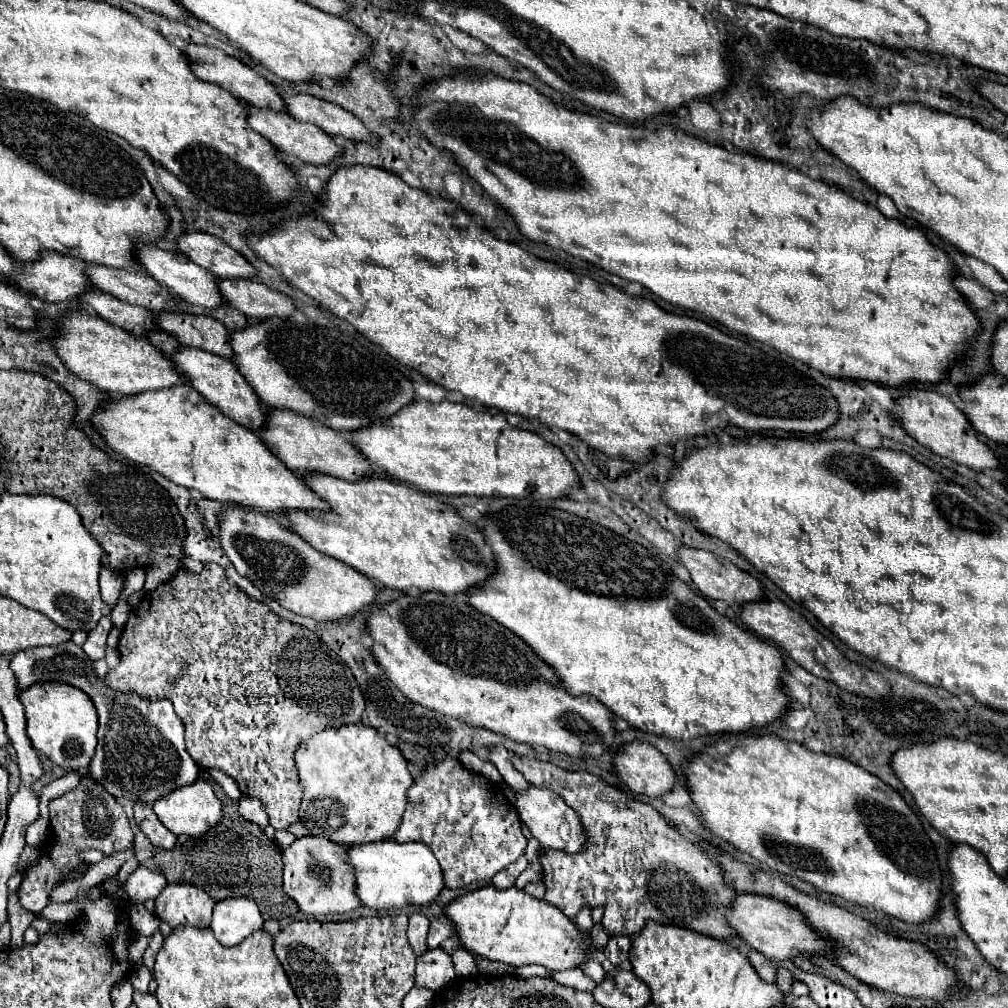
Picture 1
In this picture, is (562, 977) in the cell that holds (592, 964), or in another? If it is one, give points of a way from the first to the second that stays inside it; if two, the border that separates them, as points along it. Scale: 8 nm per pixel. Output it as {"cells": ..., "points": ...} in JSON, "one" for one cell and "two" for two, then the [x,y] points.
{"cells":"two","points":[[579,967],[579,969],[584,974],[590,976],[590,978],[592,978],[592,980],[594,980],[594,982],[597,983]]}

